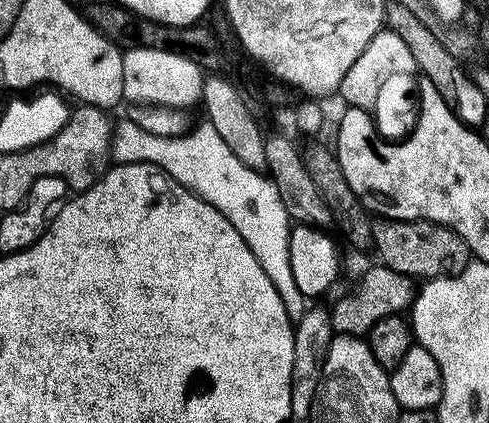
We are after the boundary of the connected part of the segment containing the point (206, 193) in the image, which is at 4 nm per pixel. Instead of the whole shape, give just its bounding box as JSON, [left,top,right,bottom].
[114,105,307,322]

